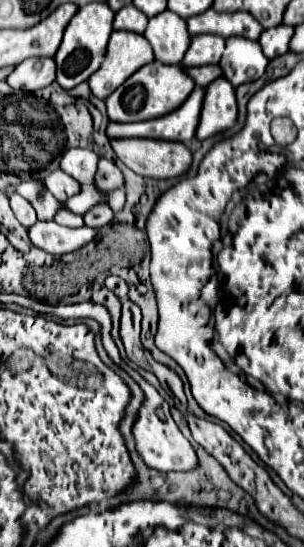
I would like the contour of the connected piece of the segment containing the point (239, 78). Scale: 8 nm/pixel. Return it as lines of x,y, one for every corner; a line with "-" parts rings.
232,38
226,40
226,50
222,54
220,66
224,70
224,78
232,86
240,86
252,80
258,80
266,70
268,58
262,54
258,42

